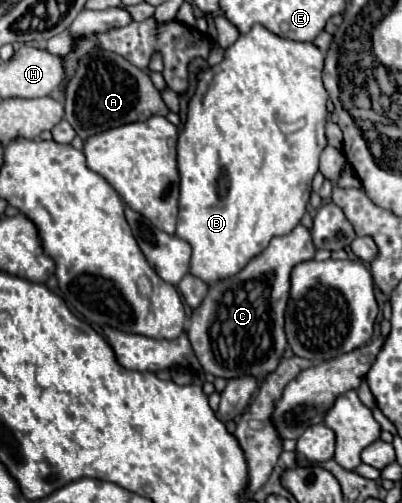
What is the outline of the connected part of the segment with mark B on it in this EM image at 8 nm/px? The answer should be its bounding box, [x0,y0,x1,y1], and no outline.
[176,25,328,283]

